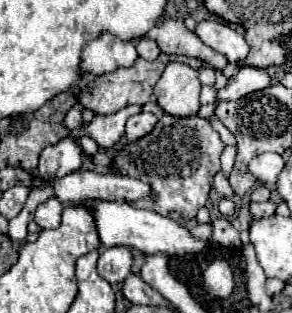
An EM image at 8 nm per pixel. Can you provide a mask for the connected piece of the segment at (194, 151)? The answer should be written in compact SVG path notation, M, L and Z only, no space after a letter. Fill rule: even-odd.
M162 114L154 130L136 142L128 142L124 148L112 154L112 172L132 178L140 178L150 186L150 194L136 202L128 202L134 208L148 208L162 216L168 216L180 224L190 222L196 212L206 204L212 180L220 172L220 154L224 142L206 118L186 116L176 118Z

